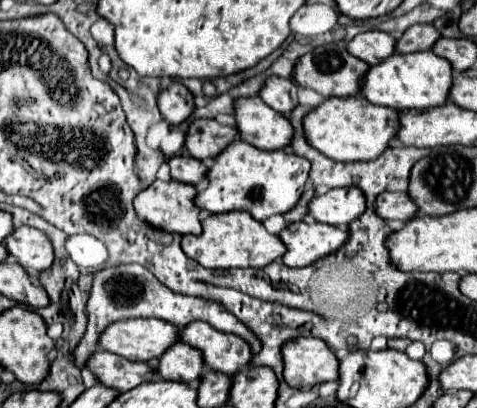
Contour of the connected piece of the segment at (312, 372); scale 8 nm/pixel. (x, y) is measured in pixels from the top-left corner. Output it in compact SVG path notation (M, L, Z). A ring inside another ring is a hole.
M300 337L282 347L284 379L294 389L308 389L338 379L338 357L316 337Z

